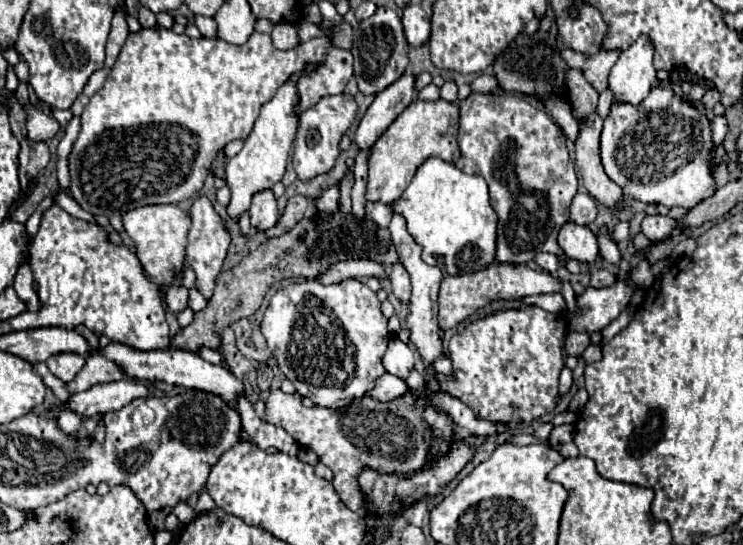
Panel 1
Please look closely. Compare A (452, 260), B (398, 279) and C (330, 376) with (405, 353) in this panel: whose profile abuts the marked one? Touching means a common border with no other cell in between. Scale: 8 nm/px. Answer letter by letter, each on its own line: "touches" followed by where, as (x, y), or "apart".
A: apart
B: apart
C: touches (384, 355)

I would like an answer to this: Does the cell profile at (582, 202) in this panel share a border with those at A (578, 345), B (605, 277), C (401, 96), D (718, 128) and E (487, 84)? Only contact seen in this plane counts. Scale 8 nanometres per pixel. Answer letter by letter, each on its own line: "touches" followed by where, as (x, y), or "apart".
A: apart
B: apart
C: apart
D: apart
E: apart

